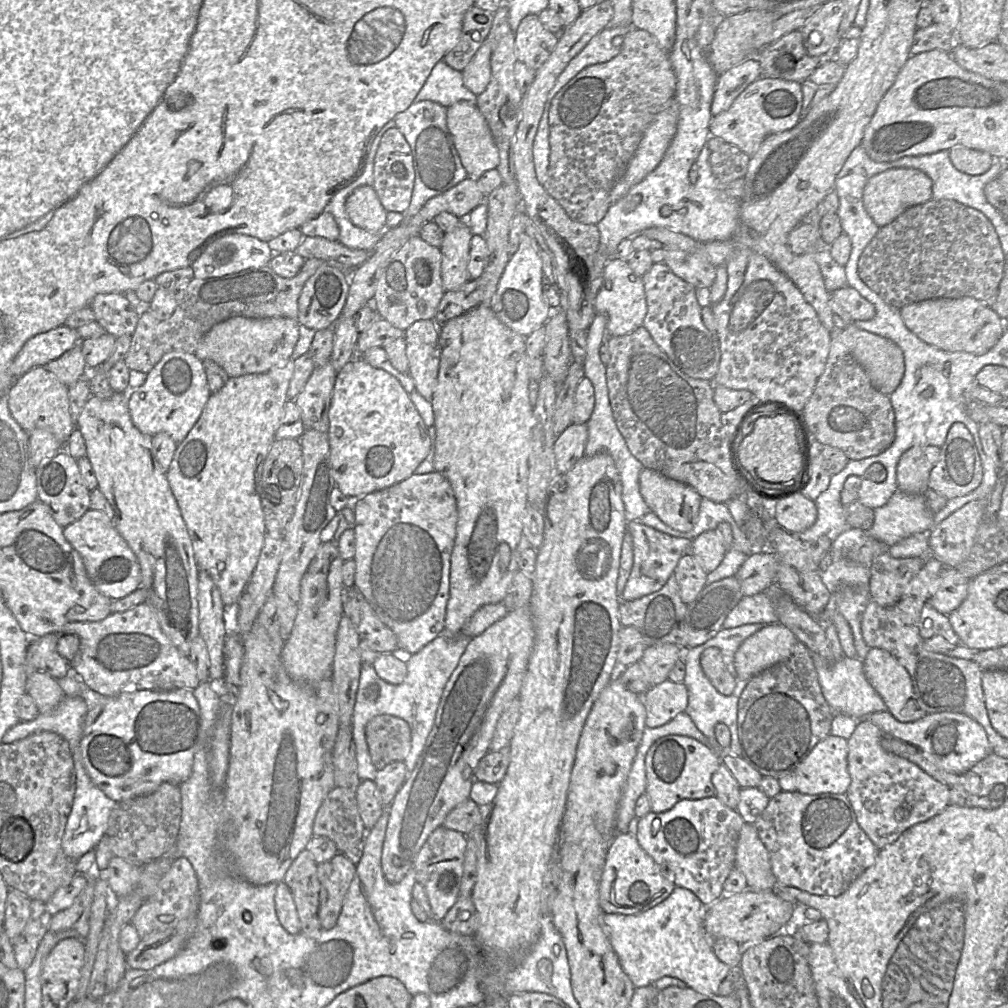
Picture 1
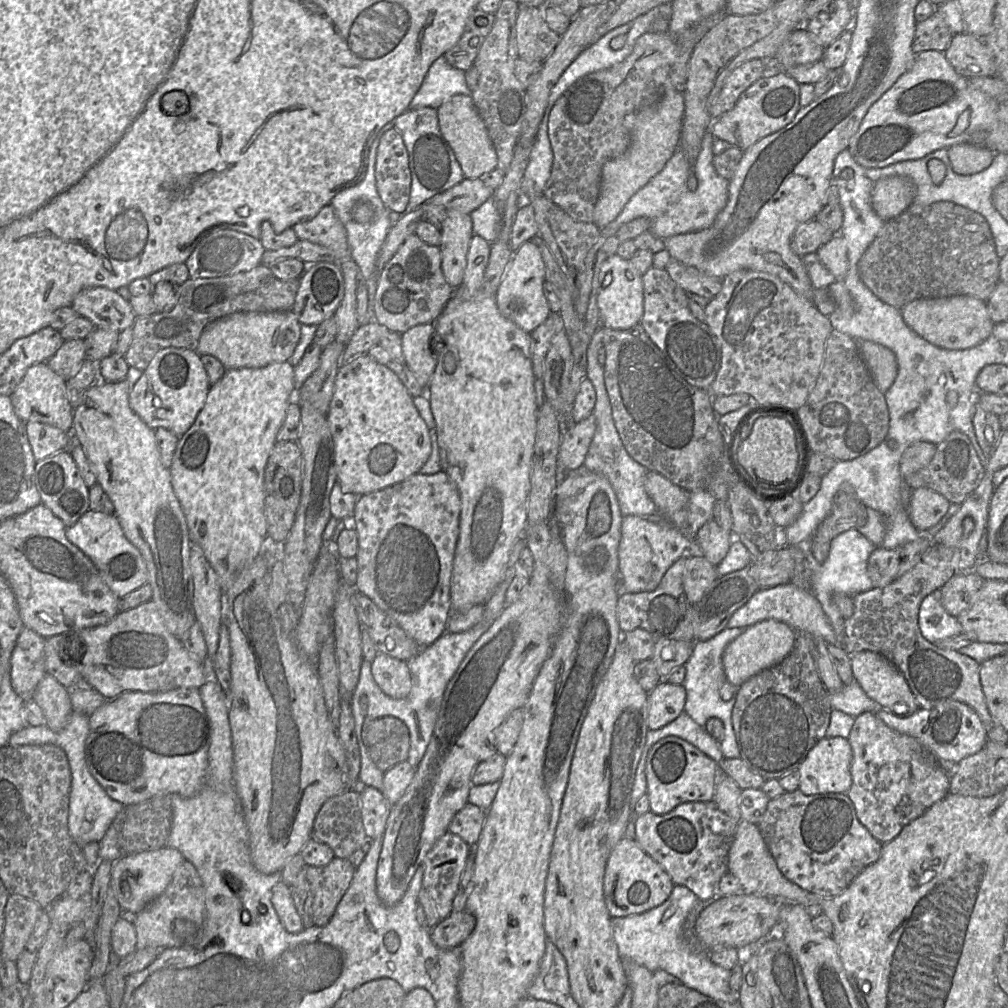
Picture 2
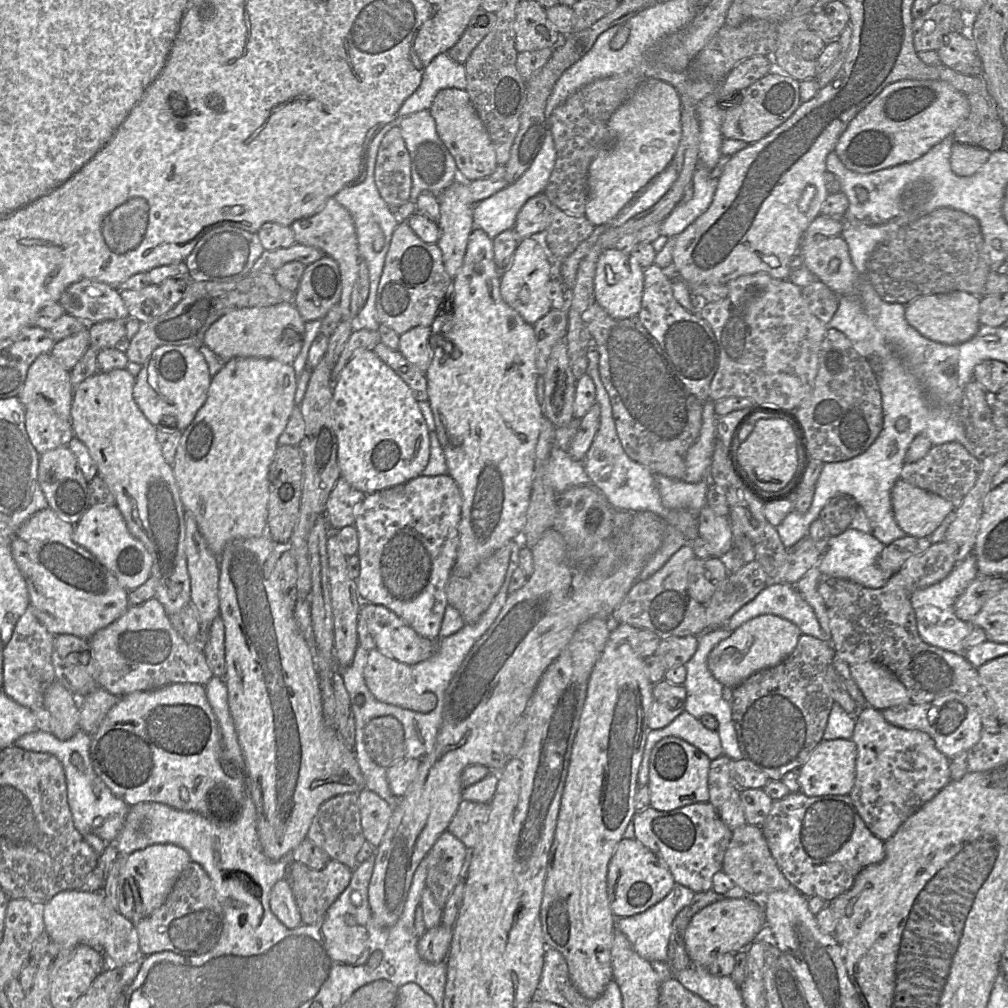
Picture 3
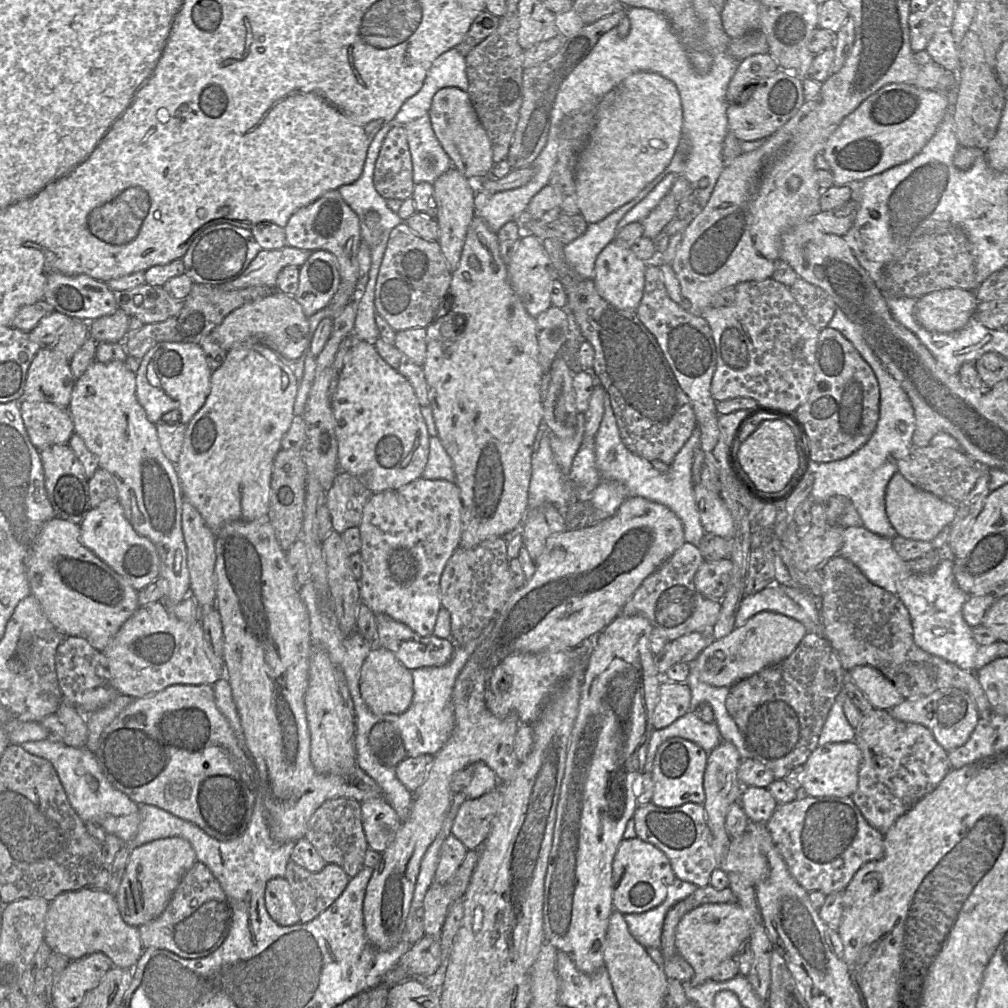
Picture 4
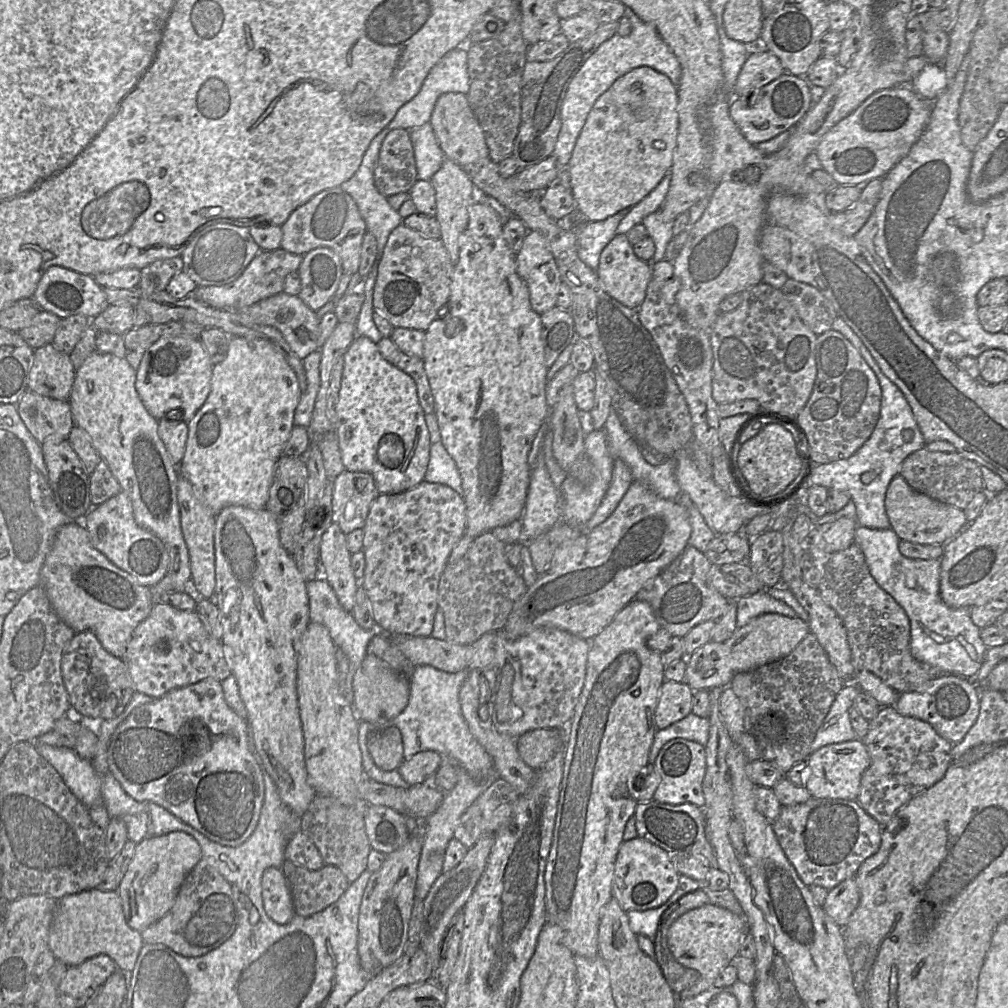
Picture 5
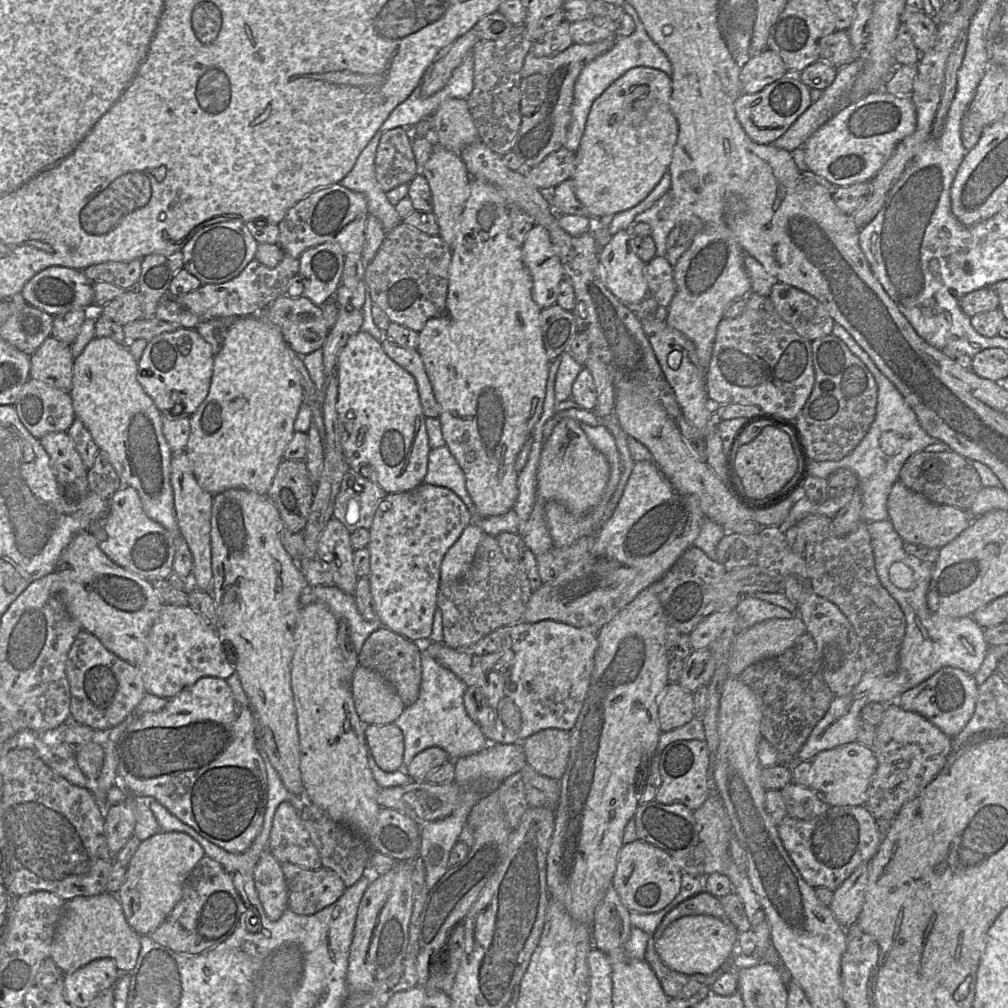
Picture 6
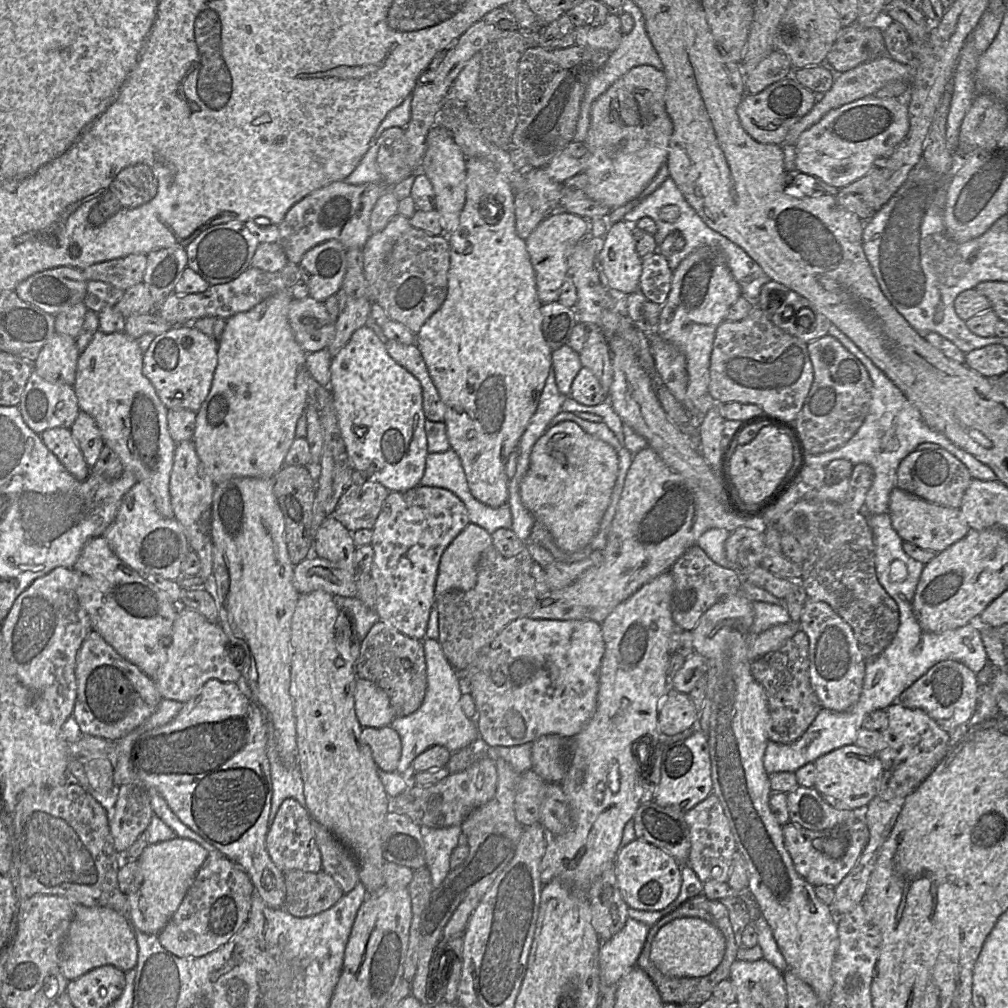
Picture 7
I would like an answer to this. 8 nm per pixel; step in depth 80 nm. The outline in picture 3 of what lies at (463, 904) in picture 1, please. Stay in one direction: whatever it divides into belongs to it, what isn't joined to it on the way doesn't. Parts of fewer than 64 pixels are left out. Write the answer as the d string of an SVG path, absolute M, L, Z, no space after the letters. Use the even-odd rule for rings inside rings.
M439 924L424 932L419 937L417 951L420 957L429 963L445 961L449 952L453 935L453 927Z

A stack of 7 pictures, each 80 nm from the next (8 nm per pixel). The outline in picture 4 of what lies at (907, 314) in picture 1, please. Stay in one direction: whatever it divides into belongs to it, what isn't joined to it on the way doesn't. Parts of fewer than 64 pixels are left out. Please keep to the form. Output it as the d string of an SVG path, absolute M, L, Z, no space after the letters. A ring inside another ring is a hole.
M961 288L938 290L917 299L914 317L929 331L950 333L966 326L978 303L974 291Z

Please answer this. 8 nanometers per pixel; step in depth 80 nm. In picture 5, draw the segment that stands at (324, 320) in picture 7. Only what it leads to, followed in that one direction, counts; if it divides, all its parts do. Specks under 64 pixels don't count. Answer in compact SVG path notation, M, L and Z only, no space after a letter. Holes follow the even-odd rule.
M284 291L262 299L253 305L236 311L248 316L250 320L262 325L278 329L291 350L303 359L314 350L318 350L319 319L316 311L309 308L298 295L290 295Z

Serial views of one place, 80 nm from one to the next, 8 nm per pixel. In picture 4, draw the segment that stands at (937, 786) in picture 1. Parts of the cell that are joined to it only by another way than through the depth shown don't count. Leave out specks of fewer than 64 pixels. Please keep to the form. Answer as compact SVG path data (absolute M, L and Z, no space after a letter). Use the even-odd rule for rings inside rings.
M874 708L864 713L860 724L854 730L854 742L862 752L862 762L858 787L851 798L867 822L884 835L900 816L933 791L952 769L948 752L938 744L931 731L924 725L896 720L884 709Z

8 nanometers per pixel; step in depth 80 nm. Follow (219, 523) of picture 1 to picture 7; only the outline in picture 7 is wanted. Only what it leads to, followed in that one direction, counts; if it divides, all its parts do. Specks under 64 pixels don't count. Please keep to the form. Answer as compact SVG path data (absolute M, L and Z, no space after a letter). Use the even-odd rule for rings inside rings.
M291 289L279 291L247 312L226 321L218 343L218 364L209 394L197 412L193 442L206 474L215 485L232 478L274 478L295 439L296 424L307 401L306 355L288 321Z

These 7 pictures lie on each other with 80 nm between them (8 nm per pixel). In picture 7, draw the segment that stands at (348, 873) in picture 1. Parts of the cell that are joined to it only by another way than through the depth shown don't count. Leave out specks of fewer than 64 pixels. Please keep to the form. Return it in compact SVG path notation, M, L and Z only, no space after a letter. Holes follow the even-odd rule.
M323 870L284 872L286 896L283 908L295 917L308 917L335 905L344 895L336 881Z

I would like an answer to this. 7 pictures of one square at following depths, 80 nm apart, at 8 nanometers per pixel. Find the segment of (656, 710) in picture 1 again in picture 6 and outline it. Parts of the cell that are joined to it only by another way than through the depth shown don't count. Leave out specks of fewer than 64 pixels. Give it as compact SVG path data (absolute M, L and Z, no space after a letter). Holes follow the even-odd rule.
M678 682L668 683L658 708L658 721L662 732L680 728L695 718L693 693L681 687Z

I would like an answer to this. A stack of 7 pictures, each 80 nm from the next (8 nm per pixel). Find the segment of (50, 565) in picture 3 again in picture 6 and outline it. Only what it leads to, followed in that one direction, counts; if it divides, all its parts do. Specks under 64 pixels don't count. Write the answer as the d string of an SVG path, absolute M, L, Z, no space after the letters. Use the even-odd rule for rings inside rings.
M82 531L78 534L76 534L73 539L70 541L70 543L67 545L67 547L63 550L60 559L58 561L57 567L54 570L59 576L60 584L61 584L61 598L62 601L70 614L70 616L78 622L78 624L81 626L82 630L88 631L95 635L101 643L104 645L105 648L107 648L110 652L115 654L120 659L135 665L140 666L140 664L143 662L146 650L147 650L147 639L149 632L154 624L154 622L157 620L160 611L164 605L163 601L159 597L157 591L154 589L153 585L150 581L140 577L139 575L131 572L130 570L127 570L116 563L114 563L99 547L98 542L96 538L89 532L89 531Z

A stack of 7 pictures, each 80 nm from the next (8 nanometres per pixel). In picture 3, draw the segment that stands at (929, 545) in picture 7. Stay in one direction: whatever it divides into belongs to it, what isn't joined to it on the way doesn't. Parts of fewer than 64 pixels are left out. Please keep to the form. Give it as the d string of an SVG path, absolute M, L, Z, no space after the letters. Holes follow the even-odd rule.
M902 478L891 491L891 502L898 526L906 535L917 538L929 537L955 509L950 501Z

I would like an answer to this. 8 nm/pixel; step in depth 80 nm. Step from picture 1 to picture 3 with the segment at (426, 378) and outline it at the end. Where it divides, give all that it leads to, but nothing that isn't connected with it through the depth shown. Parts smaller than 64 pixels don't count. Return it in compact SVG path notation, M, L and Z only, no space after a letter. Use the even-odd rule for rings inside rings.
M415 326L399 335L398 350L425 373L432 359L430 326Z

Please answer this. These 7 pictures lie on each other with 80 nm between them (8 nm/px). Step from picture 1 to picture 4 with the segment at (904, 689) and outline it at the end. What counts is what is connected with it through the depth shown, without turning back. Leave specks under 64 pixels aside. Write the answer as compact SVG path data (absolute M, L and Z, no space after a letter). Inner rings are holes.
M856 666L848 674L874 708L889 711L905 699L894 684L876 668Z

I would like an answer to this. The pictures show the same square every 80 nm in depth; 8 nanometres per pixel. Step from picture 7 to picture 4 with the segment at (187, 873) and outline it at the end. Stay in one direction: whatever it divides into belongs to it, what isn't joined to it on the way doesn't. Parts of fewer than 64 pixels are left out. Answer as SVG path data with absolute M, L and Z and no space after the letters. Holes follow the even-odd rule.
M181 837L158 839L132 849L125 873L115 896L124 922L138 928L159 917L167 907L182 877L193 866L196 860L193 847L187 840Z

